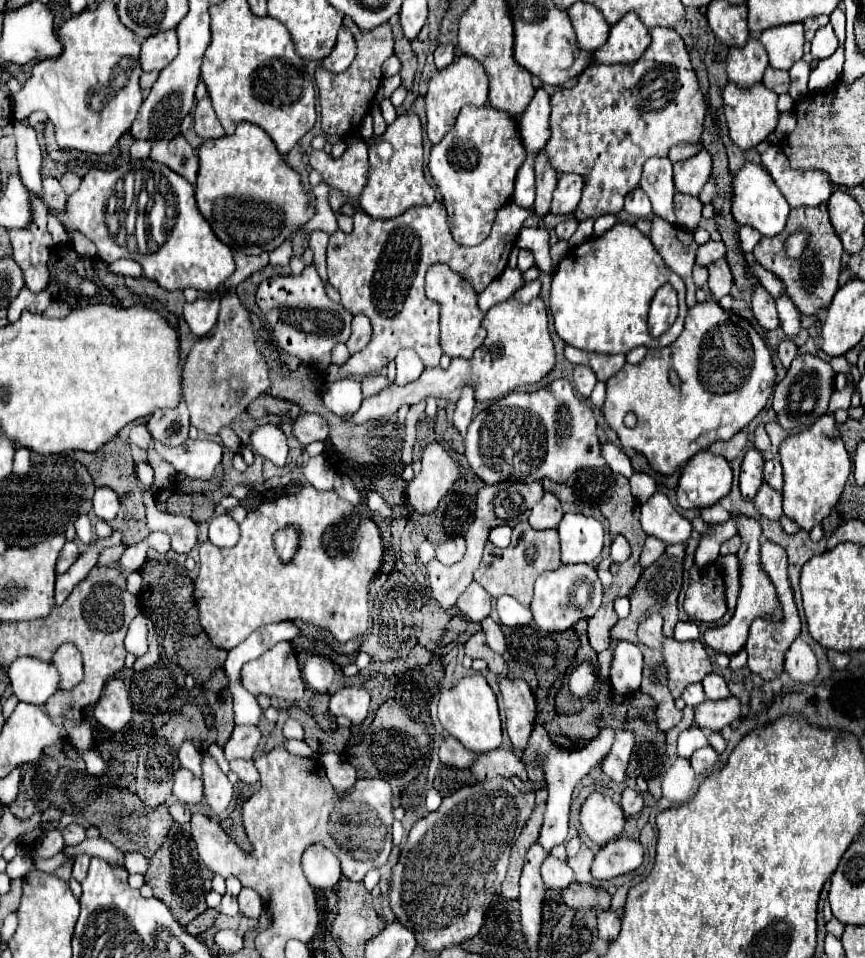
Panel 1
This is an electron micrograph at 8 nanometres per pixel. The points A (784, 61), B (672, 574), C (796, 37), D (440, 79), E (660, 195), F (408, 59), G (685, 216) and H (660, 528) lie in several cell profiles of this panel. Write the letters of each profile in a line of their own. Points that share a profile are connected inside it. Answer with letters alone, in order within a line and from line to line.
A C
B
D
E
F
G
H

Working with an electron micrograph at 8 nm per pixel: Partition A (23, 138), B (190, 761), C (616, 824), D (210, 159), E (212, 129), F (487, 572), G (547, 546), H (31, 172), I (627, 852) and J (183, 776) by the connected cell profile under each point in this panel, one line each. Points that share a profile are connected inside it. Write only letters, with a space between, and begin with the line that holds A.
A H
B
C
D
E
F G
I
J

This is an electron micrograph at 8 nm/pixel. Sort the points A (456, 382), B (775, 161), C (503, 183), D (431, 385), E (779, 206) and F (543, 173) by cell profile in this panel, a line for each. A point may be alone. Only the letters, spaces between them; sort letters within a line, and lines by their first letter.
A D
B
C
E
F

